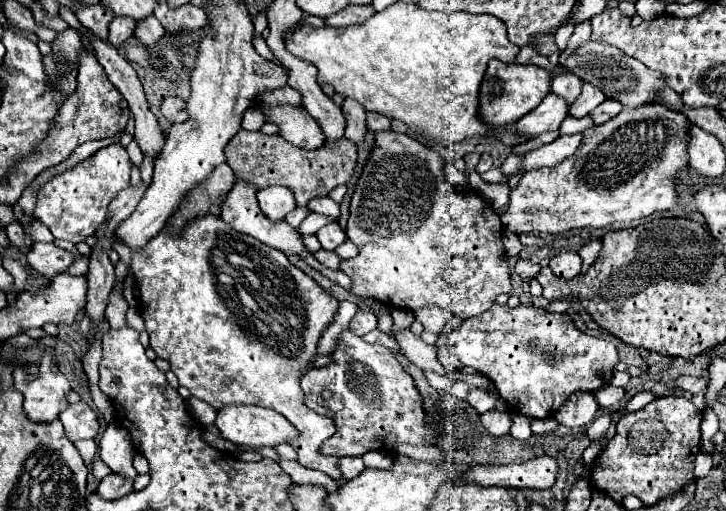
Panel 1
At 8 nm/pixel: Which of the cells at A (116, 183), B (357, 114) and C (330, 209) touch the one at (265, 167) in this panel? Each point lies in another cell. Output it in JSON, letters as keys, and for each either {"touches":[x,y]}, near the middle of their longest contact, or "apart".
{"A":"apart","B":{"touches":[350,140]},"C":{"touches":[315,198]}}

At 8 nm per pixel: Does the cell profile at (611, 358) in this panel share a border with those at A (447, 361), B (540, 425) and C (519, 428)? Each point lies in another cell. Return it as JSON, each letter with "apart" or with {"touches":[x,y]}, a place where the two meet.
{"A":{"touches":[453,353]},"B":{"touches":[542,418]},"C":{"touches":[522,414]}}

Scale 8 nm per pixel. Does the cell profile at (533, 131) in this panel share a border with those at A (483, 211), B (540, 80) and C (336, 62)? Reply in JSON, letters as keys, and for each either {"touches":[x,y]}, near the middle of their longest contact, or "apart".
{"A":"apart","B":{"touches":[531,110]},"C":{"touches":[517,135]}}

